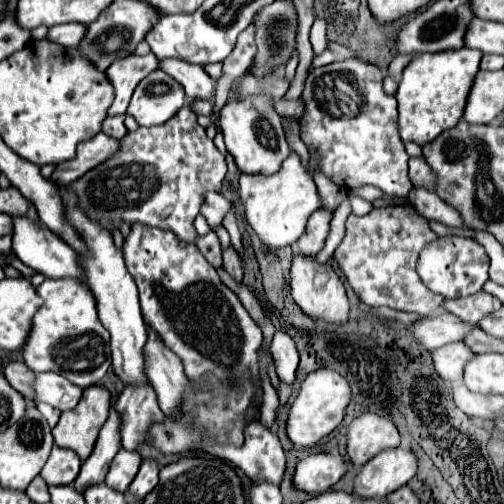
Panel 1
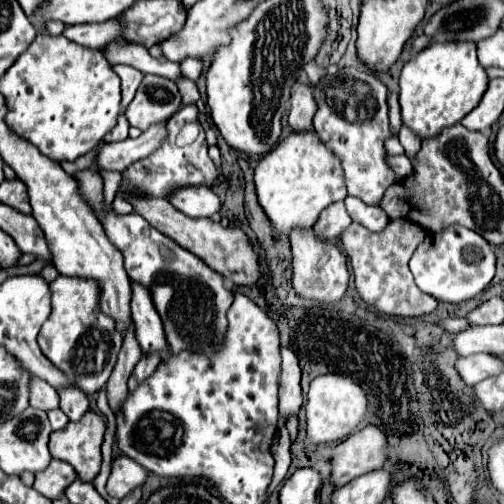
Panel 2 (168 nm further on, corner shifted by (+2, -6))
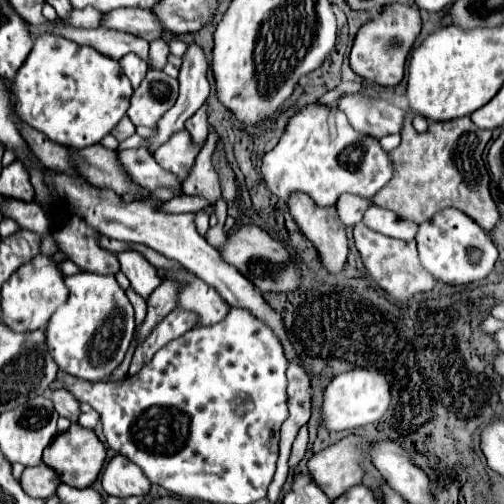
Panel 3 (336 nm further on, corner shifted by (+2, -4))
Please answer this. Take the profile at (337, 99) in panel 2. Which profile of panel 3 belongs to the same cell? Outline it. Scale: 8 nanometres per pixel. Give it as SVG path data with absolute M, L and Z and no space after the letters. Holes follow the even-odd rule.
M367 93L347 95L337 101L337 107L349 117L349 123L371 137L381 139L383 135L401 133L407 113L381 97L371 97Z

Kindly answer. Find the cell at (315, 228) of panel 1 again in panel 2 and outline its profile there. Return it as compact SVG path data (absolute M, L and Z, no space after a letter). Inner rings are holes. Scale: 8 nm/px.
M337 201L337 203L331 203L319 215L317 223L313 225L313 231L321 241L335 241L349 223L351 223L351 217L349 217L343 201Z

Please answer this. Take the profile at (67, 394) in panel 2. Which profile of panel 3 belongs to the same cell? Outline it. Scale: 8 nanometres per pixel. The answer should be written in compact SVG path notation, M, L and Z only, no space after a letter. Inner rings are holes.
M81 403L81 415L79 415L79 425L85 429L95 429L95 425L99 423L99 413L89 405L89 403Z

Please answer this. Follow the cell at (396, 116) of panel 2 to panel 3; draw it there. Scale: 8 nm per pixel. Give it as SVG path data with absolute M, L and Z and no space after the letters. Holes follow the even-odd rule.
M412 112L407 113L401 133L401 145L389 151L393 161L393 177L373 197L373 203L411 217L411 221L423 223L445 207L461 209L473 217L485 231L491 231L499 219L499 211L489 193L489 173L481 159L485 145L491 139L491 131L479 129L469 117L451 121L429 123L425 133L417 133L412 125Z

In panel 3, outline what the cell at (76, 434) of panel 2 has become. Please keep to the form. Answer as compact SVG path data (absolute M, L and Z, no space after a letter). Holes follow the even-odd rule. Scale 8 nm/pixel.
M71 425L65 433L57 435L55 441L45 449L43 453L43 463L51 467L63 483L75 487L75 489L85 489L91 487L93 481L99 477L103 463L105 463L105 447L97 439L97 435L89 429L81 429L81 425Z

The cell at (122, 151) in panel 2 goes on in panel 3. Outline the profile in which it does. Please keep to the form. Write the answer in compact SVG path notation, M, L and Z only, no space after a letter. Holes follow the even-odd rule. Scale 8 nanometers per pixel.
M191 43L183 55L183 63L179 69L179 99L177 103L163 115L163 119L155 127L155 135L149 139L149 151L155 151L157 145L163 145L171 133L183 129L185 121L205 103L209 97L211 85L207 79L209 61L205 51Z

